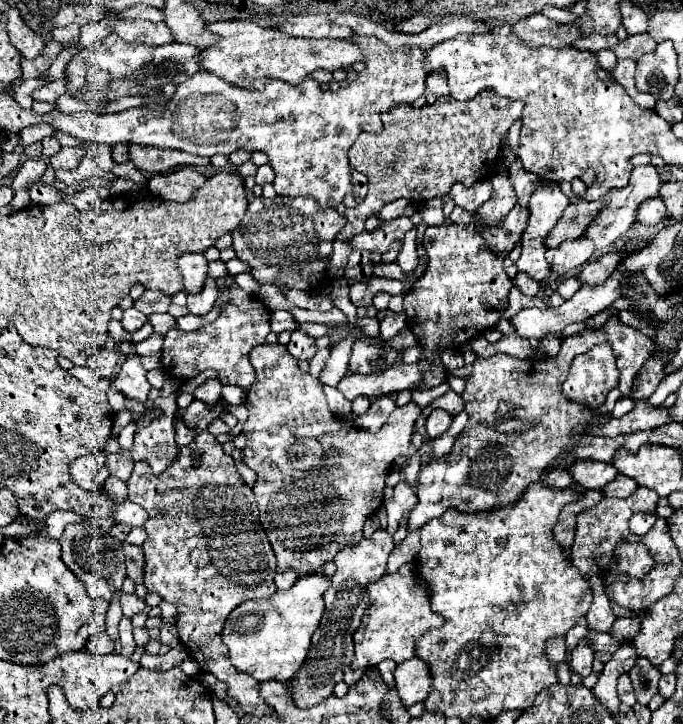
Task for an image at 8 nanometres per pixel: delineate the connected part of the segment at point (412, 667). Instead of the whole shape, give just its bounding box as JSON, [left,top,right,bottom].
[395,658,431,708]

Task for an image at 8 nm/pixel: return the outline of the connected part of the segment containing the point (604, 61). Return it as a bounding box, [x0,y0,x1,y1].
[595,50,617,72]

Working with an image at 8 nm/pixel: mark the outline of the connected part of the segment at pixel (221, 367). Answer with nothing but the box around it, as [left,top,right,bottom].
[161,288,269,388]

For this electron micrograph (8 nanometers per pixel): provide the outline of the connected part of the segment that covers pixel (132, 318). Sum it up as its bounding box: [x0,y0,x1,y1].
[121,308,147,332]

